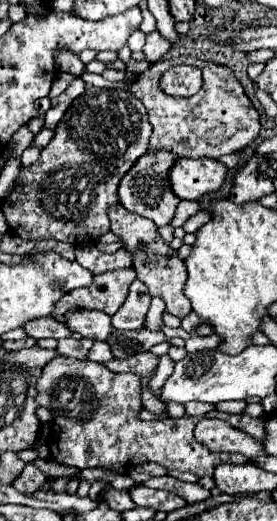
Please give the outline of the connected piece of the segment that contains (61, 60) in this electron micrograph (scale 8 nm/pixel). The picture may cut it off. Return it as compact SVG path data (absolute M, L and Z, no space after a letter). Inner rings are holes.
M68 50L54 52L54 58L56 58L56 66L58 66L60 72L68 72L68 74L74 74L74 76L80 76L84 72L82 60Z

